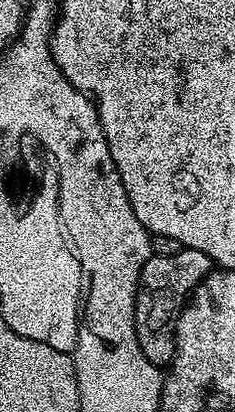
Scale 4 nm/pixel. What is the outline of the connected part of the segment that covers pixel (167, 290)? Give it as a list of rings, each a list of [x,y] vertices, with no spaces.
[[[185,248],[178,250],[178,254],[166,254],[165,256],[153,256],[142,266],[142,274],[138,278],[136,287],[136,309],[134,310],[134,326],[138,334],[138,346],[142,346],[142,354],[154,362],[158,369],[167,369],[172,363],[176,353],[176,323],[184,305],[189,299],[190,293],[196,285],[201,284],[207,278],[209,272],[213,271],[214,265],[210,257],[202,254],[202,250]]]

